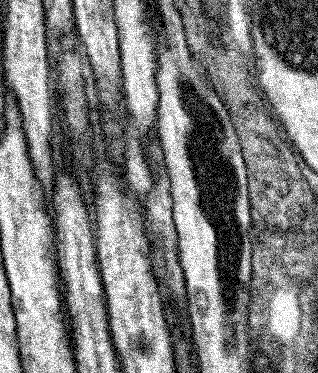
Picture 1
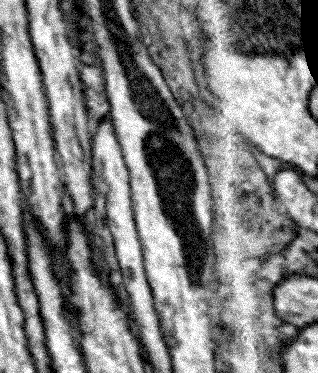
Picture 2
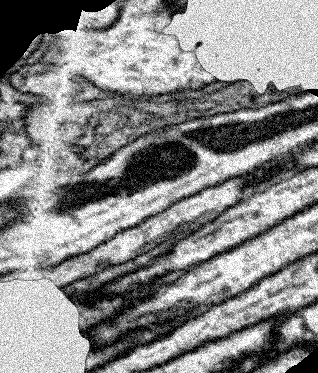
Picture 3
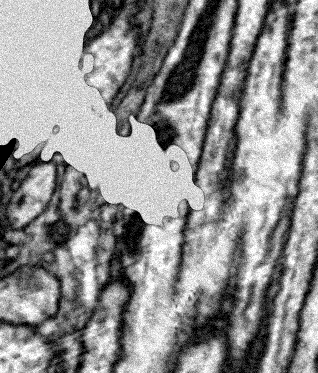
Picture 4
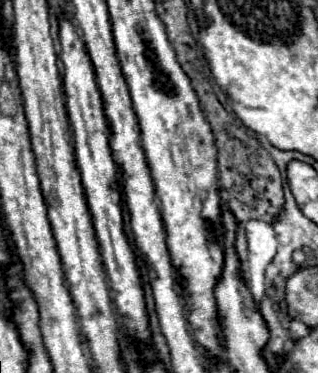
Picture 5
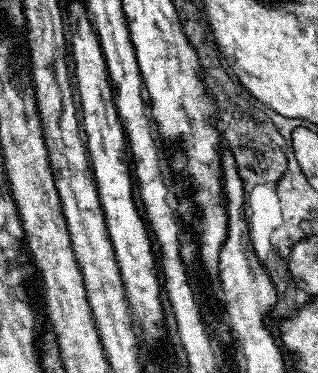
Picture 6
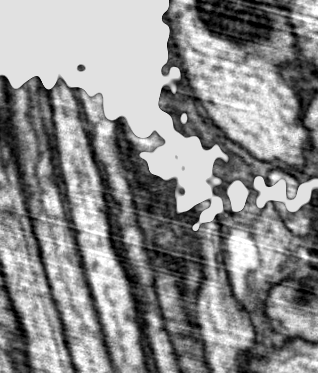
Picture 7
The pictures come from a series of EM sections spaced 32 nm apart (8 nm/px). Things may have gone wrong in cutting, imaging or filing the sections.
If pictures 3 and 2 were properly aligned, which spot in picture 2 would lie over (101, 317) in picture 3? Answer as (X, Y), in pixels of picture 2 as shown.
(86, 307)

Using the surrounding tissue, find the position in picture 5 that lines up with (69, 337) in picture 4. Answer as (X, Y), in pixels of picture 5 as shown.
(280, 339)

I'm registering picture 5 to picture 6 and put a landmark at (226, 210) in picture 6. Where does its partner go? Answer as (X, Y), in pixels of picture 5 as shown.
(219, 241)

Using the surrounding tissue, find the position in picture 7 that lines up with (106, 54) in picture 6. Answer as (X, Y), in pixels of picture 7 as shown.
(83, 100)

